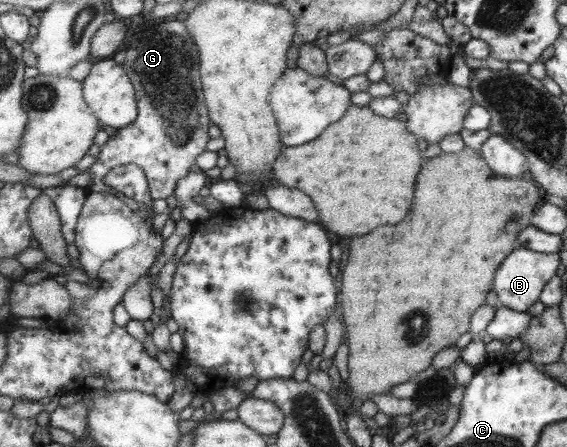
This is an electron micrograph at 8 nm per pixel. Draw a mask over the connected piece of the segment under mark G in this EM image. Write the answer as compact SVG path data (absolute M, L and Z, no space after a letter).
M168 18L149 25L152 29L134 33L125 40L124 61L116 61L122 63L121 67L136 89L137 119L126 127L116 129L108 142L102 145L96 162L86 169L90 172L90 183L86 188L89 192L110 194L113 189L105 185L105 176L116 166L134 163L148 177L150 195L154 199L166 199L177 190L182 177L191 173L190 167L196 157L206 151L211 140L208 127L212 121L204 89L198 79L198 75L201 76L198 67L200 52L189 35L186 23Z

